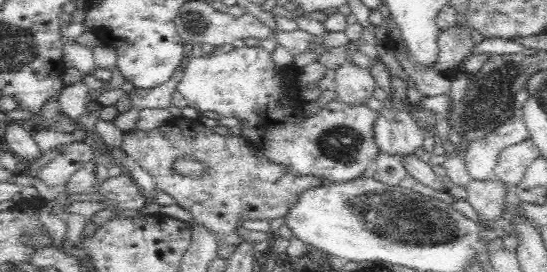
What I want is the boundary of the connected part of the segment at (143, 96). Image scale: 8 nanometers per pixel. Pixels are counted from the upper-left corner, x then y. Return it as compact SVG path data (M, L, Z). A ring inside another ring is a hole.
M178 65L172 78L166 84L160 84L156 88L135 88L126 96L132 101L132 106L138 110L144 108L163 108L170 106L171 94L175 91L177 82L184 76L184 70Z

